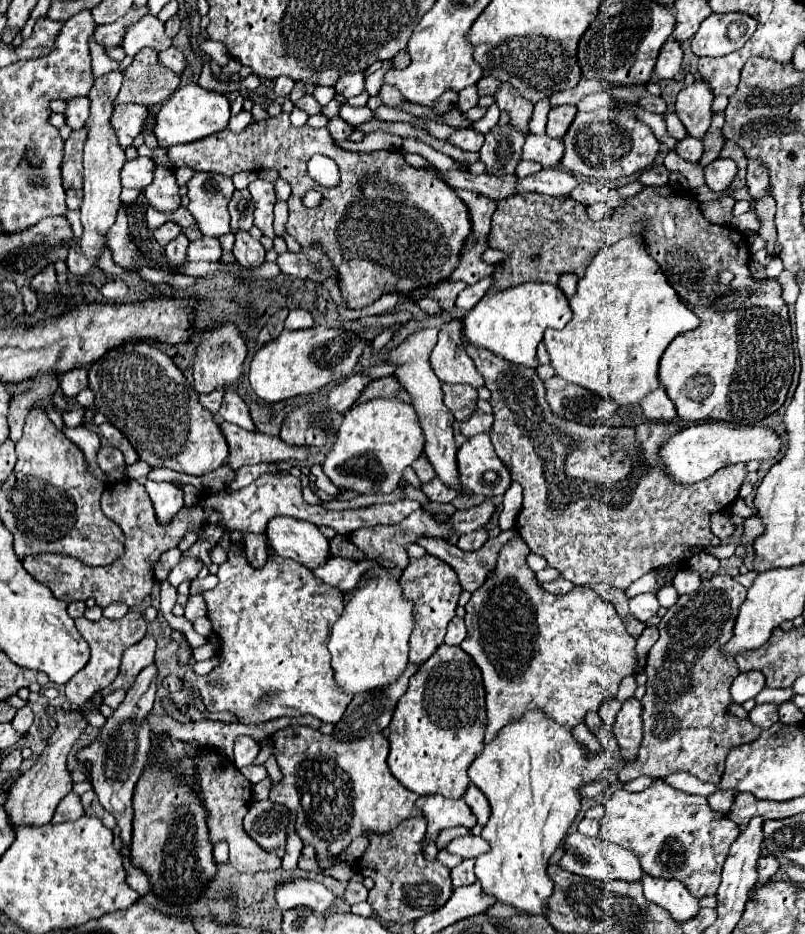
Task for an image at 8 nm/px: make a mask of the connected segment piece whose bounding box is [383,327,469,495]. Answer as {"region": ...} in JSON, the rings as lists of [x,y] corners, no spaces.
{"region":[[[429,327],[429,329],[421,329],[413,335],[409,335],[401,345],[393,347],[391,351],[385,353],[383,361],[395,365],[395,379],[401,383],[401,387],[411,395],[411,405],[417,411],[417,417],[421,421],[421,429],[425,433],[425,455],[429,459],[429,463],[433,465],[437,477],[441,477],[441,481],[445,481],[447,485],[451,485],[453,489],[457,489],[459,493],[467,495],[469,491],[465,491],[459,481],[457,481],[457,465],[455,465],[455,439],[453,439],[453,423],[455,417],[449,411],[449,407],[443,401],[443,389],[441,389],[441,381],[439,377],[433,373],[433,367],[429,363],[429,353],[433,351],[433,345],[437,343],[437,327]]]}

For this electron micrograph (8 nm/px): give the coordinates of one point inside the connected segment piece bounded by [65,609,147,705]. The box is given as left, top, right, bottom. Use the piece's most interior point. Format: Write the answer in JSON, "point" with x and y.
{"point":[108,638]}

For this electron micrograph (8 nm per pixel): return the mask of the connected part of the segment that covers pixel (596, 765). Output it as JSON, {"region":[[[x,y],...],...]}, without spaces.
{"region":[[[529,709],[519,719],[505,725],[475,757],[469,767],[469,779],[485,793],[491,805],[491,817],[481,833],[491,849],[479,855],[475,863],[475,877],[481,883],[483,895],[495,897],[499,903],[511,905],[523,915],[547,915],[547,899],[553,895],[553,879],[547,875],[549,859],[569,835],[569,827],[581,809],[581,789],[589,783],[597,783],[605,771],[625,761],[621,749],[615,753],[603,749],[597,751],[595,757],[587,757],[587,753],[591,753],[589,747],[575,739],[573,729],[559,725],[541,709]]]}

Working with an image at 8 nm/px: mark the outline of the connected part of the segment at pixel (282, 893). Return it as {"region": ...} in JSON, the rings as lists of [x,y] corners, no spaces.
{"region":[[[285,877],[279,883],[275,883],[273,891],[275,901],[283,911],[303,905],[325,913],[335,901],[335,895],[323,883],[317,883],[307,877]]]}

